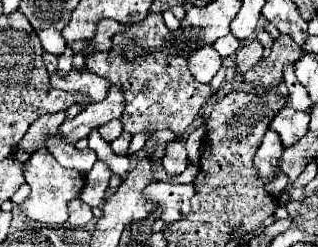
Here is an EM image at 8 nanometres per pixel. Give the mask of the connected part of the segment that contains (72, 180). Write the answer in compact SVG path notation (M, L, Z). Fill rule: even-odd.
M38 149L36 153L32 153L30 161L26 163L24 177L26 177L26 183L32 187L32 193L20 205L22 211L34 221L42 221L42 223L48 223L52 227L64 225L68 221L68 203L74 197L78 197L78 193L82 191L84 175L76 169L66 169L66 167L58 165L54 155L48 149Z

